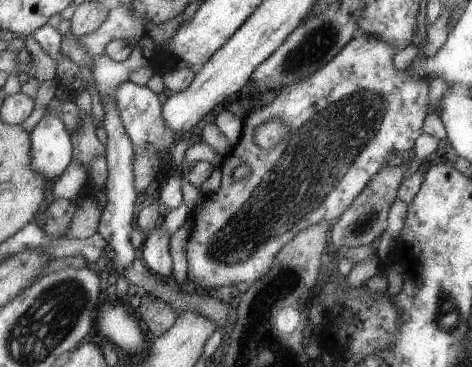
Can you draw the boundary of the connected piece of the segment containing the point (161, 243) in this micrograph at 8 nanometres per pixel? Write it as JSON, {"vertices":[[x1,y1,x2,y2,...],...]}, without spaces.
{"vertices":[[158,225,144,240,142,258,147,267,158,276,172,274,173,258,168,252,171,235]]}

